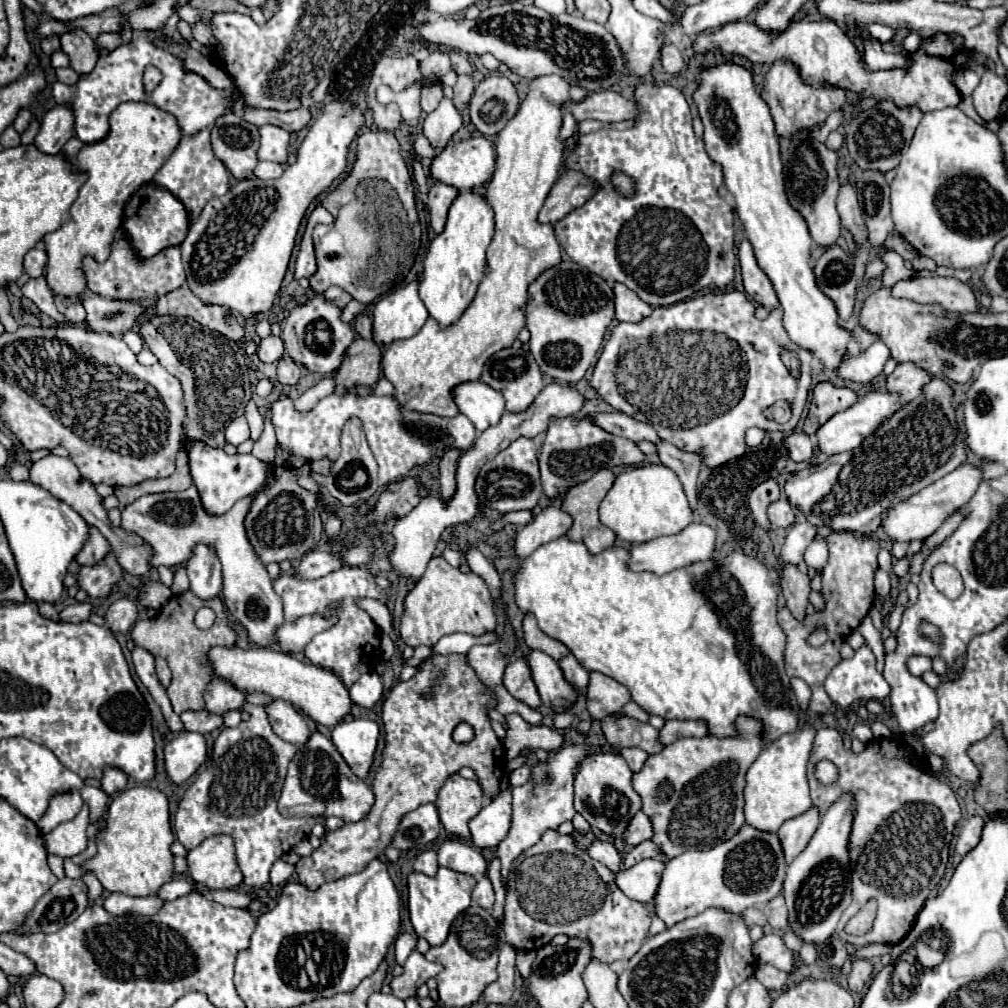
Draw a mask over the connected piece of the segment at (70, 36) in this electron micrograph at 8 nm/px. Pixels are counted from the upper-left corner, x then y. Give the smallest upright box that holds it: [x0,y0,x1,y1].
[61,29,97,75]

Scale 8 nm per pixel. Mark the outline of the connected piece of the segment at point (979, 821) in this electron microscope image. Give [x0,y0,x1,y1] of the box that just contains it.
[957,817,985,855]

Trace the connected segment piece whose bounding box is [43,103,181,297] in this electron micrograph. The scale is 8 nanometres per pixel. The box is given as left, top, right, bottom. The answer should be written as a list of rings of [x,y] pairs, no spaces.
[[[121,103],[109,117],[109,123],[109,139],[105,139],[105,143],[95,143],[93,147],[83,147],[73,163],[73,171],[85,173],[87,181],[69,209],[71,221],[43,237],[49,257],[45,279],[49,289],[57,295],[83,295],[87,285],[81,271],[81,259],[91,255],[101,263],[109,257],[113,231],[117,231],[123,221],[125,203],[139,187],[151,183],[157,167],[165,163],[181,139],[173,115],[165,115],[165,111],[157,111],[157,107],[149,107],[147,103]]]

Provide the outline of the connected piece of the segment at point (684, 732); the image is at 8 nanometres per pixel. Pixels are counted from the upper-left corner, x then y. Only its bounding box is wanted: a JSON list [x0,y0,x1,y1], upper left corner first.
[659,719,709,745]

